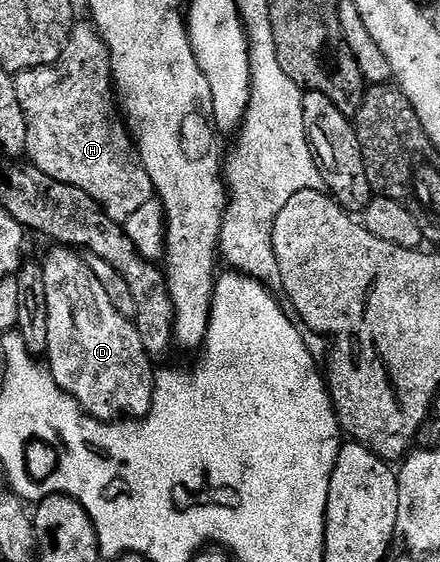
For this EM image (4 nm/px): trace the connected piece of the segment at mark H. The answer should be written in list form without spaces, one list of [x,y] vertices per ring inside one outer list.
[[[93,29],[78,30],[71,43],[75,50],[61,63],[61,71],[52,72],[50,67],[36,68],[39,78],[29,79],[29,87],[25,87],[24,109],[31,128],[31,152],[33,151],[31,162],[43,174],[75,185],[91,193],[91,197],[101,198],[108,204],[106,211],[110,217],[124,221],[139,209],[150,206],[149,175],[141,172],[141,163],[135,163],[137,155],[132,155],[133,147],[129,147],[124,132],[121,132],[121,123],[117,123],[117,115],[110,115],[111,105],[107,102],[106,65],[103,54],[106,44],[102,36]]]

